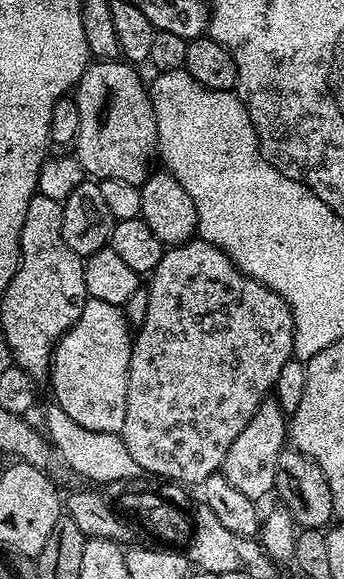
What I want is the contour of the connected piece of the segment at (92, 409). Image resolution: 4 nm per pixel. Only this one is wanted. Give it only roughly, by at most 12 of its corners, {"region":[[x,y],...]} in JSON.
{"region":[[89,299],[56,344],[51,398],[123,432],[133,328]]}

